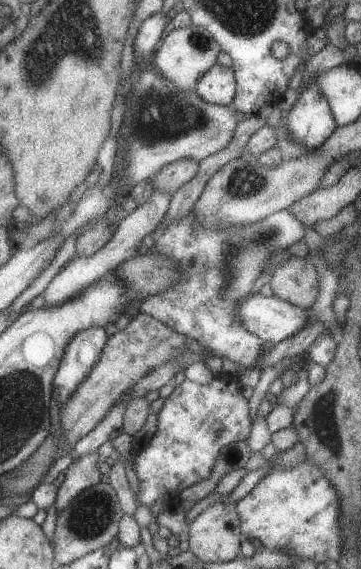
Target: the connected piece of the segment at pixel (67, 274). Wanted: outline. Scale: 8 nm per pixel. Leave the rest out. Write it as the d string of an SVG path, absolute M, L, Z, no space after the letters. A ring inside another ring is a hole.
M163 191L152 192L152 195L143 204L137 205L133 213L123 214L117 223L116 229L112 232L109 240L95 254L88 257L77 257L66 264L45 287L42 292L44 298L43 307L58 305L67 299L77 296L81 290L95 282L106 272L115 269L119 263L125 259L137 255L137 249L141 245L144 236L151 235L159 223L162 222L163 215L167 210L170 199L169 193Z

